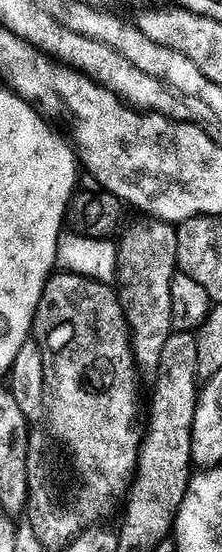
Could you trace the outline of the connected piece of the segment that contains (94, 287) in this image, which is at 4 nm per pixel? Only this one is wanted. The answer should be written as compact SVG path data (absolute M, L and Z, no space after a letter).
M66 271L56 272L47 280L47 286L41 295L33 333L43 351L44 385L51 385L51 409L49 412L51 412L51 417L55 417L55 429L59 429L59 433L63 433L63 437L66 437L67 441L71 441L71 448L75 449L83 475L87 481L91 481L91 485L95 485L95 489L99 489L99 493L103 493L103 497L107 497L107 505L121 505L131 488L135 470L139 467L139 450L142 449L145 440L145 425L144 422L139 422L139 370L141 369L137 364L135 350L131 343L131 333L127 326L126 315L123 313L120 294L111 288L110 284L94 281L91 277L82 277Z

